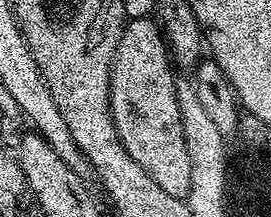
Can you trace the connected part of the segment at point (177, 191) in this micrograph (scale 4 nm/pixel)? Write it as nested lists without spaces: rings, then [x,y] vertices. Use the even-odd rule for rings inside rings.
[[[153,17],[132,18],[126,23],[120,36],[120,44],[116,48],[114,67],[110,73],[110,115],[116,124],[116,132],[120,136],[120,144],[168,192],[168,196],[185,199],[192,184],[192,164],[188,160],[188,144],[184,144],[184,128],[180,104],[176,100],[176,70],[168,53],[166,35],[161,25]]]

